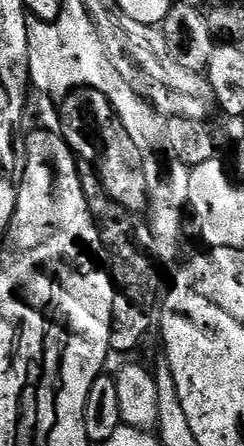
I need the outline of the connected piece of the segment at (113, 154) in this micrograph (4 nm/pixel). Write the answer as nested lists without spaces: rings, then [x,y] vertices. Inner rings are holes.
[[[77,89],[63,97],[59,109],[59,135],[63,136],[68,147],[80,160],[94,166],[109,198],[130,213],[143,213],[148,206],[144,166],[140,162],[134,142],[130,142],[130,134],[126,134],[108,99],[92,89]]]

